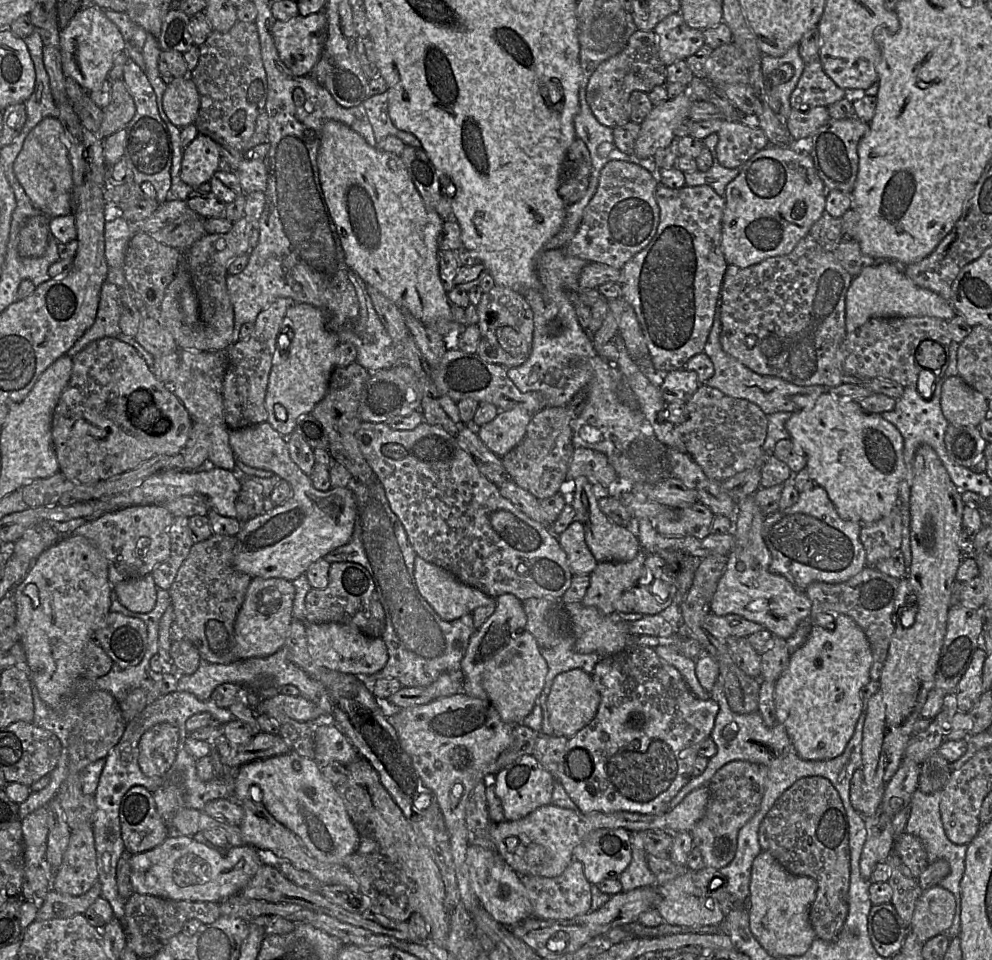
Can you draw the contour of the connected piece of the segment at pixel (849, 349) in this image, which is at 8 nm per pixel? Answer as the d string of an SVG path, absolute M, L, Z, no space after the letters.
M905 317L905 318L871 318L853 332L846 334L840 350L842 367L845 372L863 378L886 378L903 387L917 384L922 368L916 361L915 353L924 340L939 343L944 350L945 358L942 366L935 369L934 381L930 389L935 391L937 382L944 375L949 364L949 347L952 339L948 321L936 317Z

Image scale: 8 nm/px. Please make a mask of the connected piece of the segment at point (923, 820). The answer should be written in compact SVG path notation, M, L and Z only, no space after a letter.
M916 789L912 795L910 802L909 818L905 827L905 832L918 837L927 853L928 863L932 864L937 860L946 860L950 864L950 873L939 883L939 886L949 890L955 897L956 910L951 927L947 931L950 940L958 937L960 933L960 918L961 918L961 891L960 883L965 872L965 858L968 845L957 845L952 843L946 836L942 824L940 814L940 801L942 798L942 790L938 790L931 794L925 794Z

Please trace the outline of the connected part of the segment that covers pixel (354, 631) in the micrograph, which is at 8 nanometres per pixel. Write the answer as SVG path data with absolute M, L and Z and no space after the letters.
M327 622L307 623L305 628L308 652L320 666L342 673L372 675L382 670L388 661L384 641L365 635L355 626Z

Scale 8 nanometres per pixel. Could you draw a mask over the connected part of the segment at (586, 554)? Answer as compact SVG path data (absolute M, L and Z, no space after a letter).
M578 520L557 536L560 546L567 555L568 565L573 575L590 575L597 561L585 542L584 526Z

